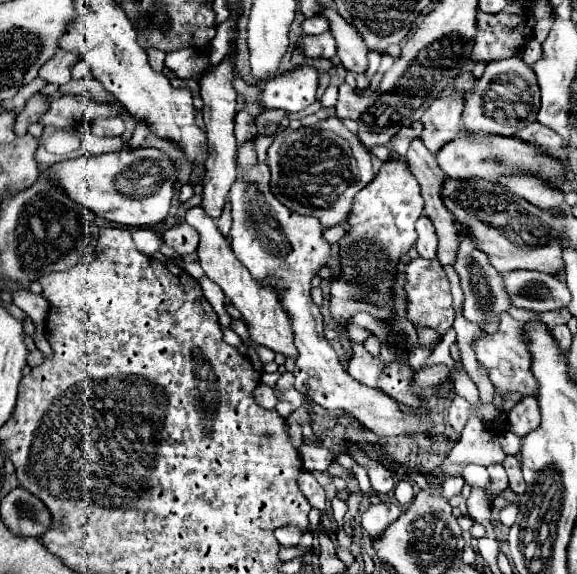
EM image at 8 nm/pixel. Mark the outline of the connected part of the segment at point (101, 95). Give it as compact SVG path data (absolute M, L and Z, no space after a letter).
M71 79L67 85L59 87L59 91L61 91L61 93L77 93L77 95L83 95L83 97L95 101L95 103L97 103L97 101L99 101L99 103L111 103L111 101L115 101L115 99L103 89L103 85L101 85L97 79L83 79L83 81Z

